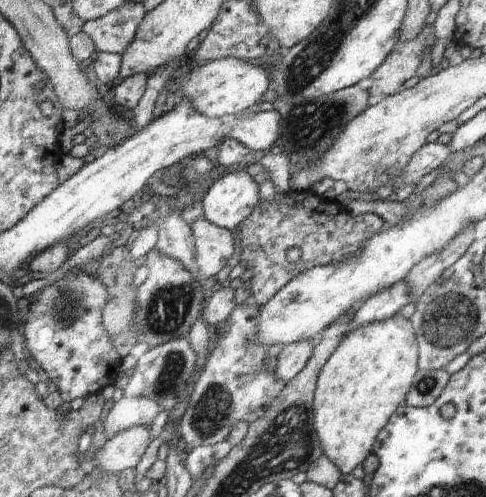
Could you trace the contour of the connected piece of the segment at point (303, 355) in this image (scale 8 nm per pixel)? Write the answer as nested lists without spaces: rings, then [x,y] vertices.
[[[303,339],[282,346],[275,362],[274,373],[284,382],[293,378],[305,366],[312,355],[314,343]]]

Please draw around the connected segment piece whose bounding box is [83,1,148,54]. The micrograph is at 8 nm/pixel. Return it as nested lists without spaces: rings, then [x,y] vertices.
[[[126,1],[103,18],[87,21],[83,31],[94,38],[99,53],[123,54],[133,42],[147,12],[142,3]]]

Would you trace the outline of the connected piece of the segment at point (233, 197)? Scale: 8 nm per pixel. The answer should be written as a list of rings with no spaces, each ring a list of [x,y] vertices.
[[[235,166],[215,180],[200,201],[205,220],[236,230],[259,204],[258,184],[242,166]]]

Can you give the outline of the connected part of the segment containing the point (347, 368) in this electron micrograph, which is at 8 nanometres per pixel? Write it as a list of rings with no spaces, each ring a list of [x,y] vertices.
[[[395,313],[386,319],[368,322],[351,329],[324,362],[316,378],[312,402],[313,428],[315,429],[322,454],[325,455],[342,475],[361,464],[372,450],[377,433],[385,426],[389,417],[406,397],[415,371],[418,369],[418,348],[410,319]]]

